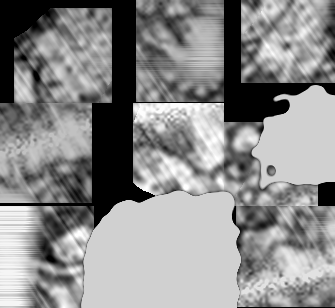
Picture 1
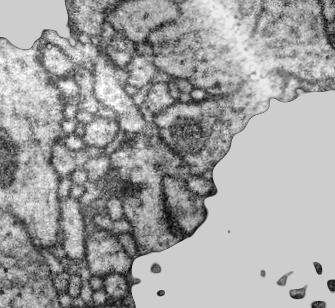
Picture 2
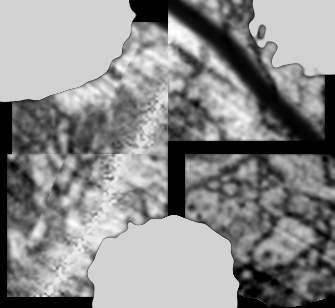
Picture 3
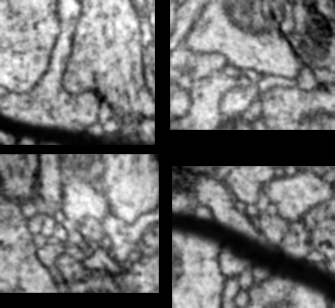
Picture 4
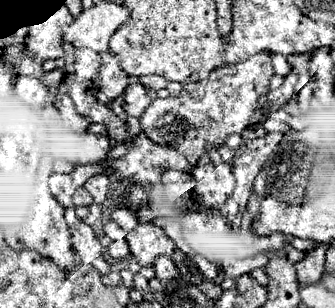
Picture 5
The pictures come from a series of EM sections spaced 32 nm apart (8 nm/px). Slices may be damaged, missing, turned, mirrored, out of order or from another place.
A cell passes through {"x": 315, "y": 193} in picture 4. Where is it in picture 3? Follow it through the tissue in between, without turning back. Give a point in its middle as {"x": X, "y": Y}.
{"x": 291, "y": 236}

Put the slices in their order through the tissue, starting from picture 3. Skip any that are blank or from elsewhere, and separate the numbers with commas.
3, 4, 2, 5, 1

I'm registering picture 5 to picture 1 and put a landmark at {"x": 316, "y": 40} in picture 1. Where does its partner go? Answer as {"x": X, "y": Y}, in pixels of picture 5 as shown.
{"x": 237, "y": 110}

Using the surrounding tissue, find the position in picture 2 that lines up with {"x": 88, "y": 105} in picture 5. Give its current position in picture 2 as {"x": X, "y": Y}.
{"x": 109, "y": 89}

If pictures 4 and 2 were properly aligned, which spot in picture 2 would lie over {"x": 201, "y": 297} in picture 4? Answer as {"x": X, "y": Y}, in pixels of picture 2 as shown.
{"x": 37, "y": 194}

